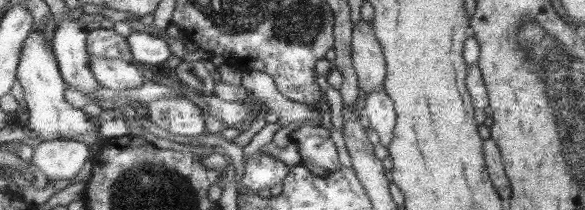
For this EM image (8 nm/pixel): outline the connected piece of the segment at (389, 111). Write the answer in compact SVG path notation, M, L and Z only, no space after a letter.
M385 90L367 94L363 113L369 118L370 126L379 134L380 143L388 149L391 139L394 137L396 112L394 111L394 103L387 96Z

